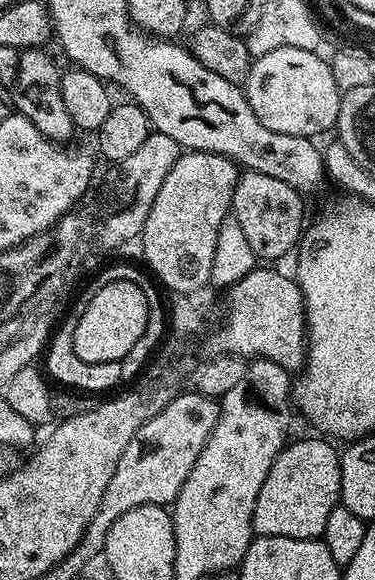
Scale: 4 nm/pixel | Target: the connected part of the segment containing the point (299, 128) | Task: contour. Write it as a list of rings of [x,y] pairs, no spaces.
[[[279,47],[266,55],[254,57],[253,66],[245,77],[243,89],[245,98],[251,104],[251,112],[271,132],[283,132],[287,136],[303,136],[313,138],[324,130],[332,131],[337,125],[339,104],[343,91],[335,84],[335,76],[331,72],[329,62],[320,58],[317,52],[304,51],[295,47]]]

